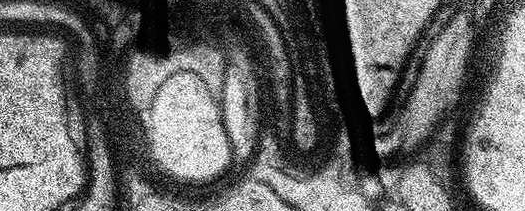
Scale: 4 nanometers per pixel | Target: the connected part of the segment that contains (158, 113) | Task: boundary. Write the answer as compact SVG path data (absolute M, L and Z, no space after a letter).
M191 73L171 75L165 80L153 99L149 145L153 147L153 156L159 157L170 173L179 173L179 177L209 177L215 181L233 165L233 158L220 102L203 80L202 76Z

